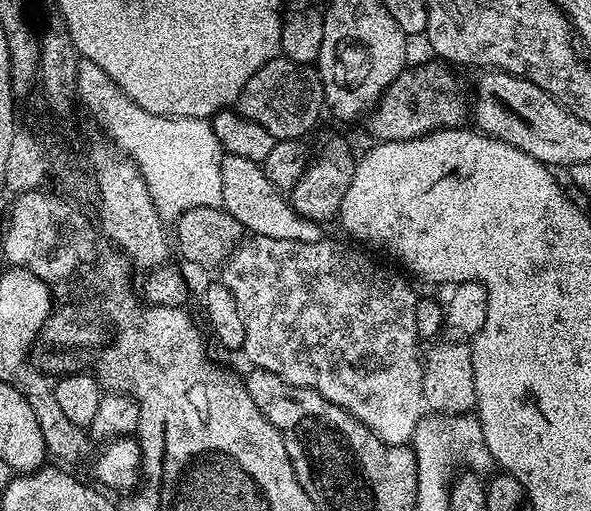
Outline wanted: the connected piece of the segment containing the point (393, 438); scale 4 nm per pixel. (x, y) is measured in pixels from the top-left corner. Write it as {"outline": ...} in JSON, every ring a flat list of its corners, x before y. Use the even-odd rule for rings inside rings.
{"outline":[[250,235,234,250,226,264,221,266,221,273,220,283,228,287,228,291,232,291,232,296,236,299,236,307,240,307,240,315,244,319,244,343,241,352,246,353,251,366,272,371,272,375,280,375,280,379,296,387,316,390,320,395,324,395,324,399,344,407,344,411,348,411,360,423,364,423,364,427,371,429,384,443,407,444,407,435,414,434,418,426,417,421,424,415,424,402,421,391,422,361,420,351,418,353,420,338,416,331,416,303,419,294,414,293,413,287,405,281,407,278,401,272,393,273,392,270,385,269,374,261,366,261,362,265,361,259,352,250,345,249,338,241,323,239,316,243,300,243,292,239,264,239],[334,277,336,277,336,331,330,331,330,283,334,287]]}

